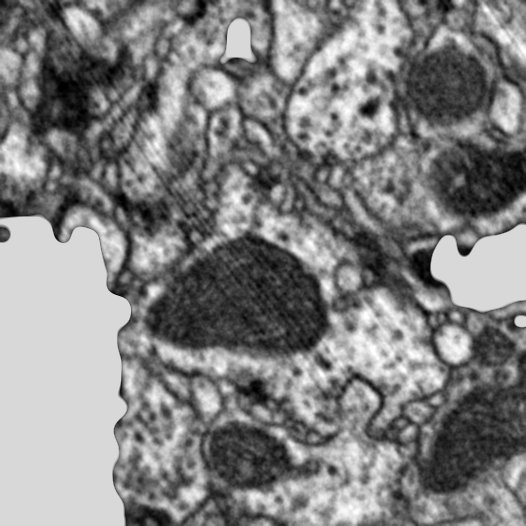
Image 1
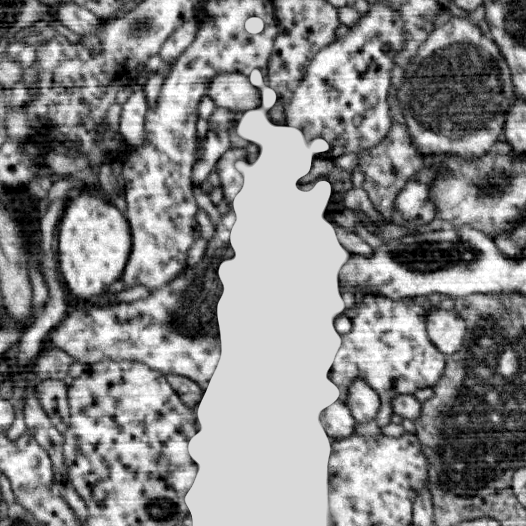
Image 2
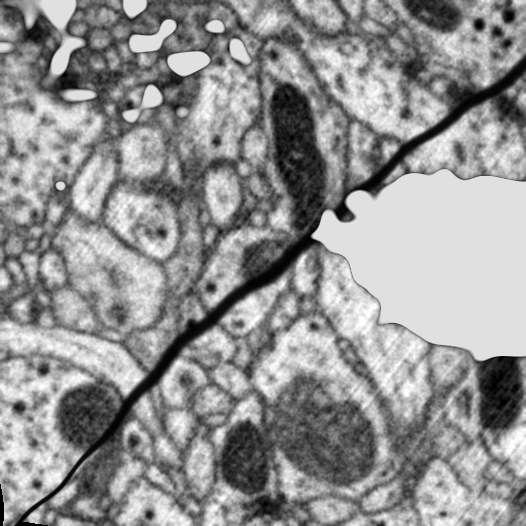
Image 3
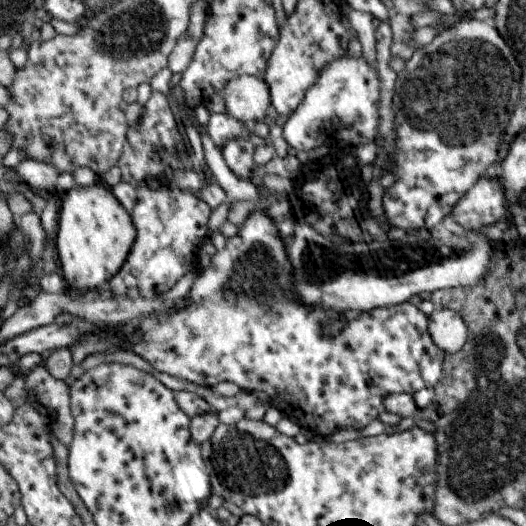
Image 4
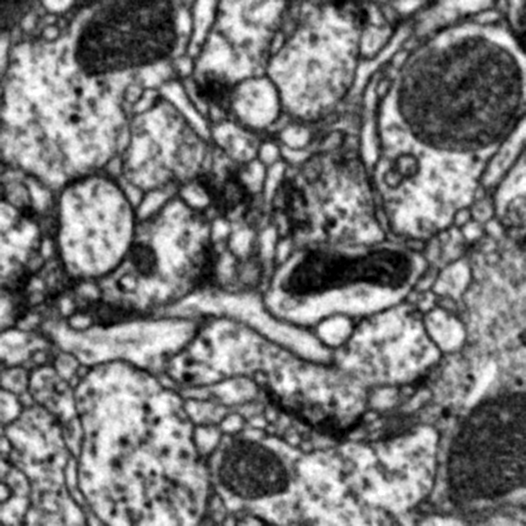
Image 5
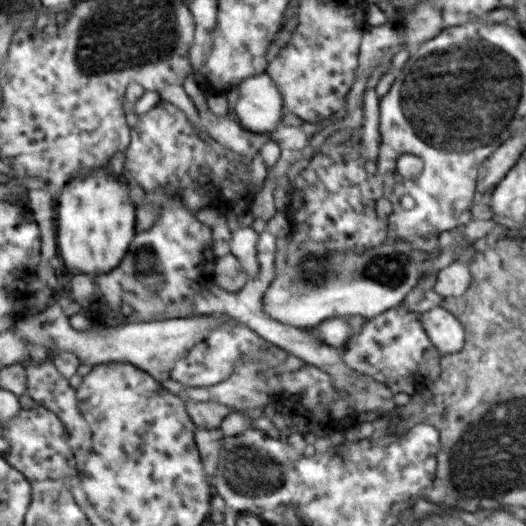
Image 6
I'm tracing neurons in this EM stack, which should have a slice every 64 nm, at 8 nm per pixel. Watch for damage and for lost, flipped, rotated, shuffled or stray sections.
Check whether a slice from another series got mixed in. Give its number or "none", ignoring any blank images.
3

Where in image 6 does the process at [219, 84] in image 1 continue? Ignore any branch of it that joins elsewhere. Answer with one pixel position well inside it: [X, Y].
[260, 106]

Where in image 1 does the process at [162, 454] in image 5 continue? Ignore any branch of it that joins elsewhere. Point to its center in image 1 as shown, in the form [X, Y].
[138, 464]

